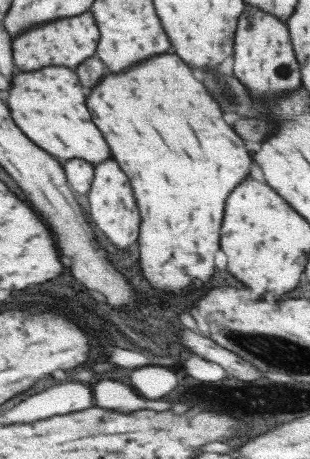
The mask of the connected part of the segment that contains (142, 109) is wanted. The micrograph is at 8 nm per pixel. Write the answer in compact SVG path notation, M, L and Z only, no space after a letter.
M167 53L157 55L153 59L147 59L145 63L139 63L137 67L131 67L129 71L123 71L123 75L105 75L91 89L91 95L87 97L87 107L89 107L93 123L103 133L103 137L105 137L109 149L111 149L113 159L119 163L119 169L129 179L129 187L131 187L133 197L135 197L135 205L137 205L137 211L139 211L139 217L141 217L139 220L139 237L137 237L141 275L149 281L149 285L153 289L159 289L159 291L169 293L173 297L179 295L179 293L183 293L183 295L185 293L201 293L207 287L207 283L213 275L213 255L219 249L219 223L221 223L221 215L223 215L223 203L225 203L227 195L249 175L249 169L251 169L251 153L243 146L244 141L233 133L233 129L227 123L223 123L217 103L211 99L211 95L205 93L203 85L193 79L191 69L185 63L181 63L181 59L177 59L177 55L167 55Z

